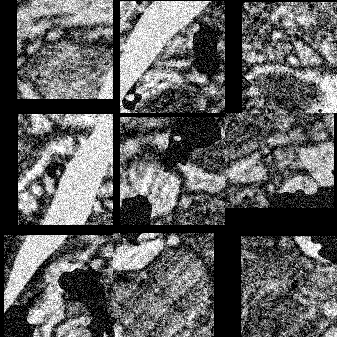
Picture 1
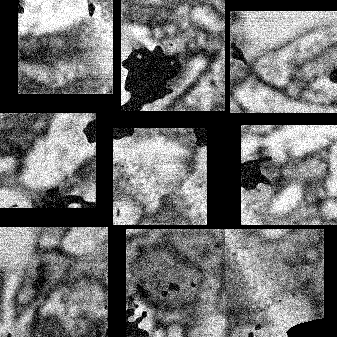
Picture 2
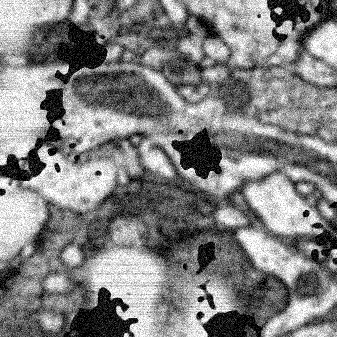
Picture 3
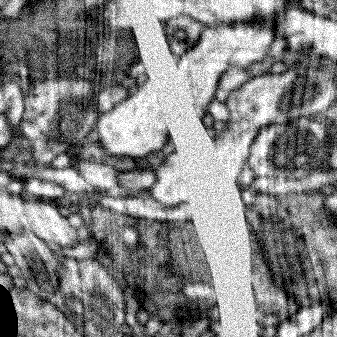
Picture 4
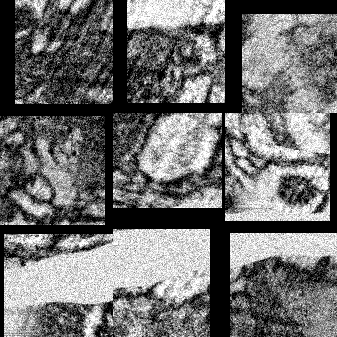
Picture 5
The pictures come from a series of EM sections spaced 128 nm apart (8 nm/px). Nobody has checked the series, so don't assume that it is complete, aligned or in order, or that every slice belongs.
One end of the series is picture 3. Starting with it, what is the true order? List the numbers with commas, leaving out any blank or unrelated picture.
3, 1, 2, 5, 4

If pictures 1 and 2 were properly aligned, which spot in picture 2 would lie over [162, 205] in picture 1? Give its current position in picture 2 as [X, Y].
[65, 173]

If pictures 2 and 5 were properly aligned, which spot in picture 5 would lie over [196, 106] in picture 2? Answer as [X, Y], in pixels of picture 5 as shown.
[281, 166]

